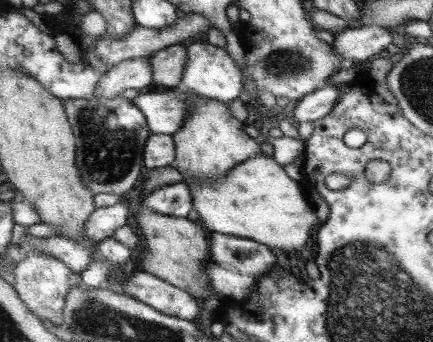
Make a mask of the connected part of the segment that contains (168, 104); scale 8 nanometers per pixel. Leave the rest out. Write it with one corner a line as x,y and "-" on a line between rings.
178,88
167,91
148,89
130,101
145,119
147,130
154,135
171,135
188,112
188,100

